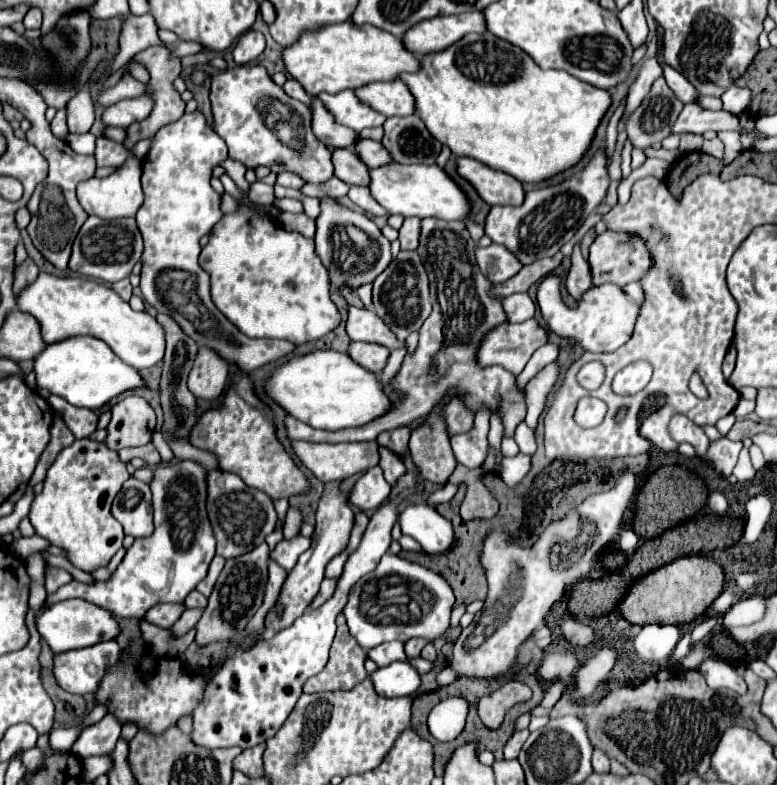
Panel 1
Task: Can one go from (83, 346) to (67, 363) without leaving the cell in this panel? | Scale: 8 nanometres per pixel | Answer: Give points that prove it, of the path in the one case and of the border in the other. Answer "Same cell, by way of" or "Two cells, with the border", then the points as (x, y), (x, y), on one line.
Same cell, by way of (82, 362)

